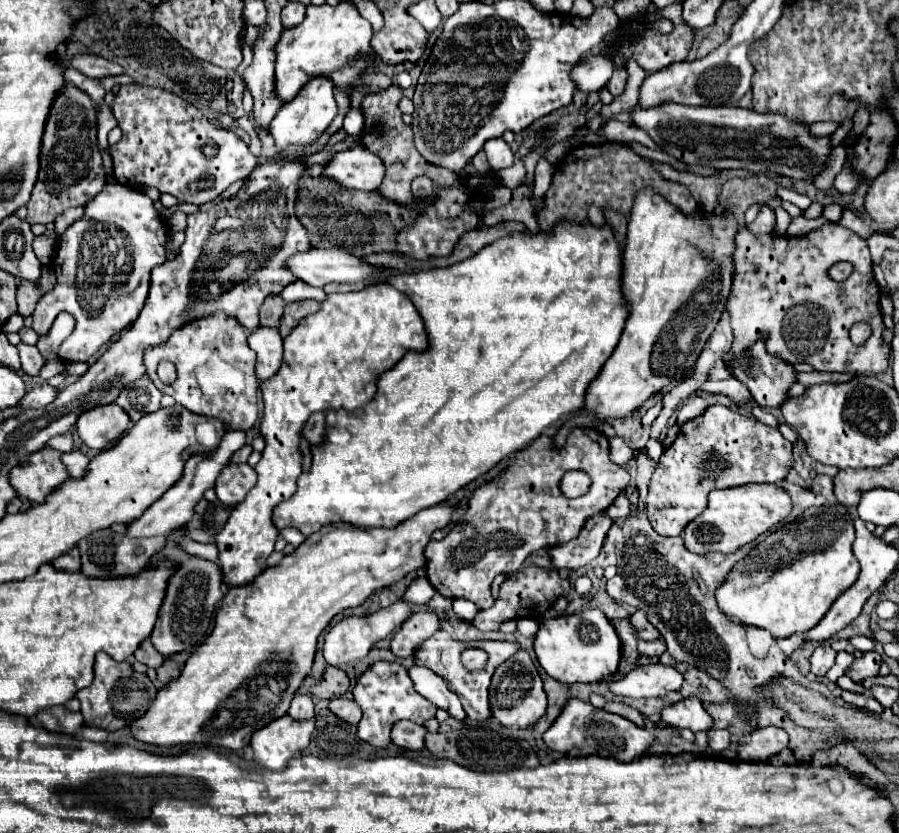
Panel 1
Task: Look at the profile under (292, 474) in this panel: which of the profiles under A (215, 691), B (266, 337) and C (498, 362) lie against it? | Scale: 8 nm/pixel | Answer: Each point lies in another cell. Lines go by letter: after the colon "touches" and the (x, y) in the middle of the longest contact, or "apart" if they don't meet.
A: touches (250, 583)
B: touches (279, 366)
C: touches (400, 359)

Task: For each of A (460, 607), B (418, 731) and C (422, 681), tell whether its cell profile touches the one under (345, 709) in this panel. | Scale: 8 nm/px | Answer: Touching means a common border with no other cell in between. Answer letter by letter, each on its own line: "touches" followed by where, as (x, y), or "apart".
A: apart
B: apart
C: apart

